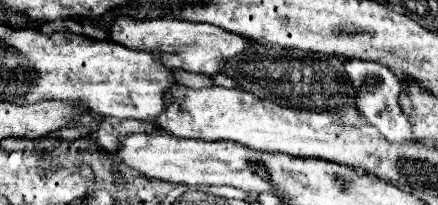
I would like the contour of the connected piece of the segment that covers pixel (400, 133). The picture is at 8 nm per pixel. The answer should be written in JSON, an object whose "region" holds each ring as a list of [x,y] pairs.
{"region":[[[349,60],[345,66],[347,66],[349,78],[359,90],[355,104],[363,112],[367,122],[373,124],[389,142],[395,142],[395,144],[411,142],[411,126],[407,122],[407,116],[401,112],[397,104],[397,96],[403,86],[403,80],[397,78],[391,70],[365,70],[365,62],[359,62],[359,60]]]}

